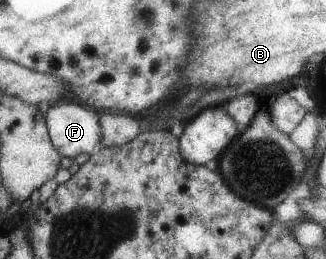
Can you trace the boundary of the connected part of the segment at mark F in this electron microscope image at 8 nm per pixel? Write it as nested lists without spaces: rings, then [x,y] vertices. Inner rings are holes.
[[[61,99],[45,116],[53,148],[62,157],[91,154],[101,144],[100,113],[73,100]]]

